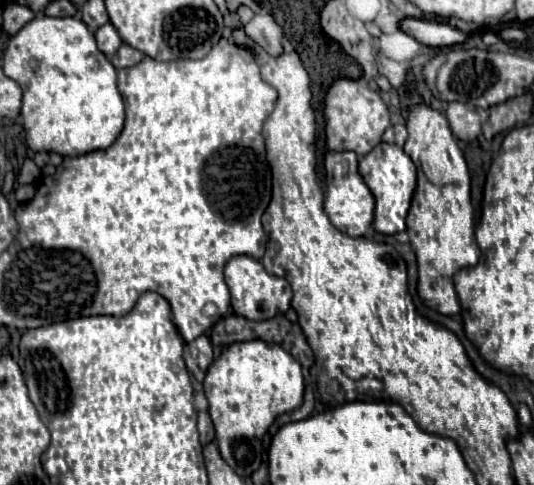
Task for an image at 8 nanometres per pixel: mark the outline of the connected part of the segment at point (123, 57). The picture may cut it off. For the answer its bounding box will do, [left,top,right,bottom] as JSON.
[111,43,143,69]

